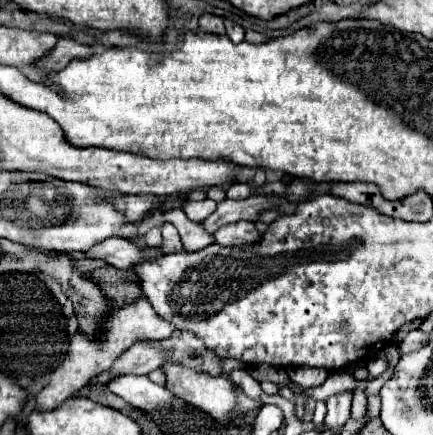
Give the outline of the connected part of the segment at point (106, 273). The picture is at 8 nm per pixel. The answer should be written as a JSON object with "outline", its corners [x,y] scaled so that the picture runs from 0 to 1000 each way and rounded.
{"outline":[[[240,611],[208,630],[249,680],[263,708],[296,703],[328,680],[323,644],[314,639],[309,621],[273,621],[263,611]]]}

